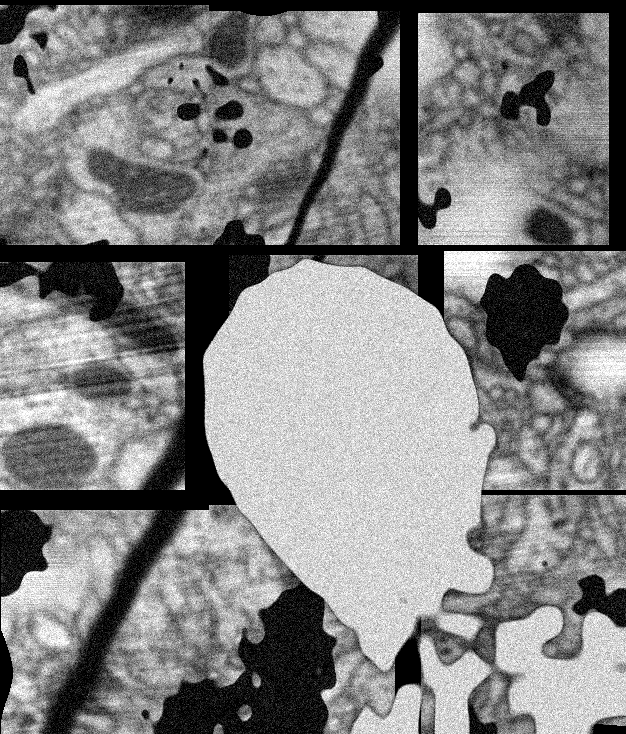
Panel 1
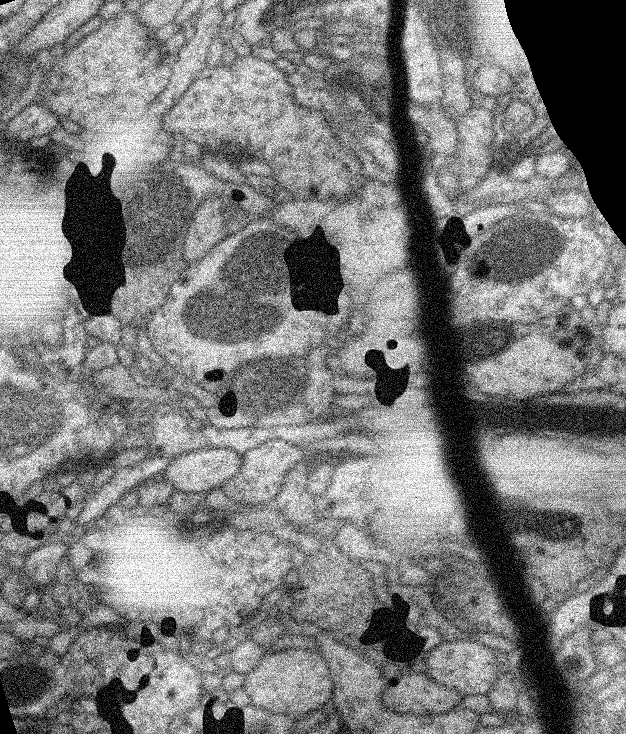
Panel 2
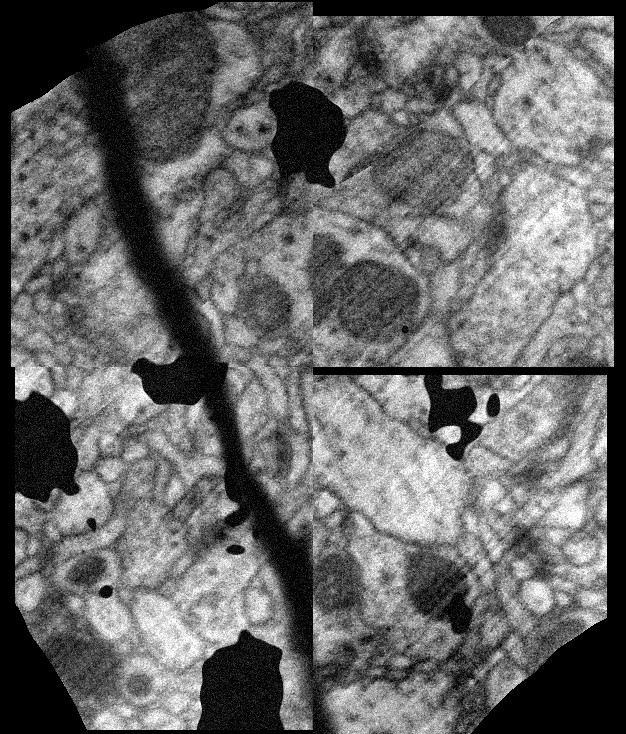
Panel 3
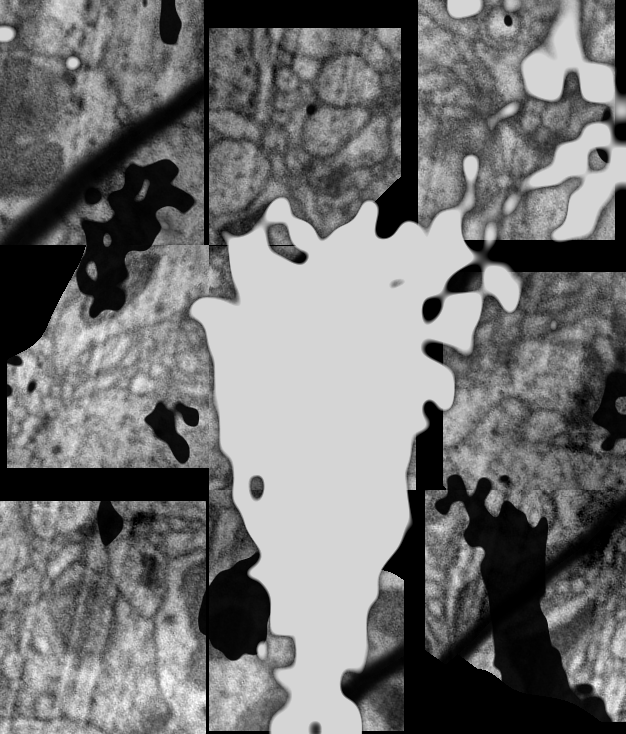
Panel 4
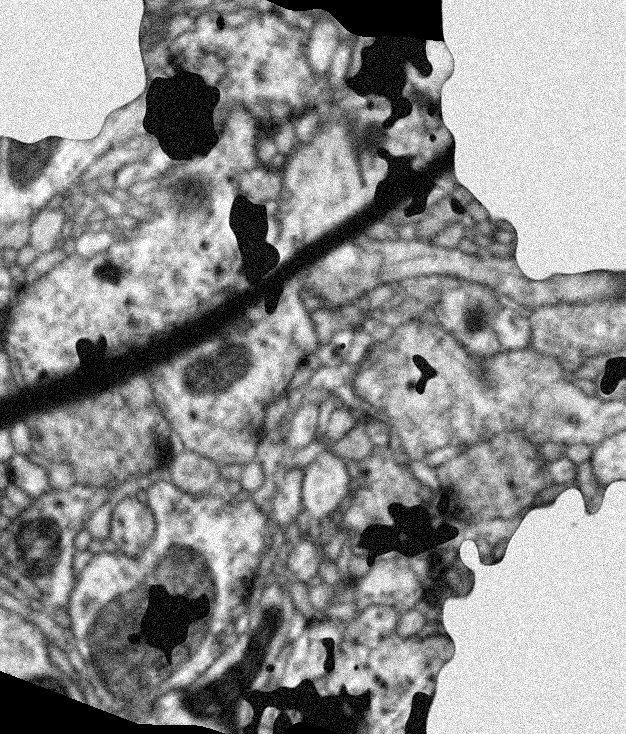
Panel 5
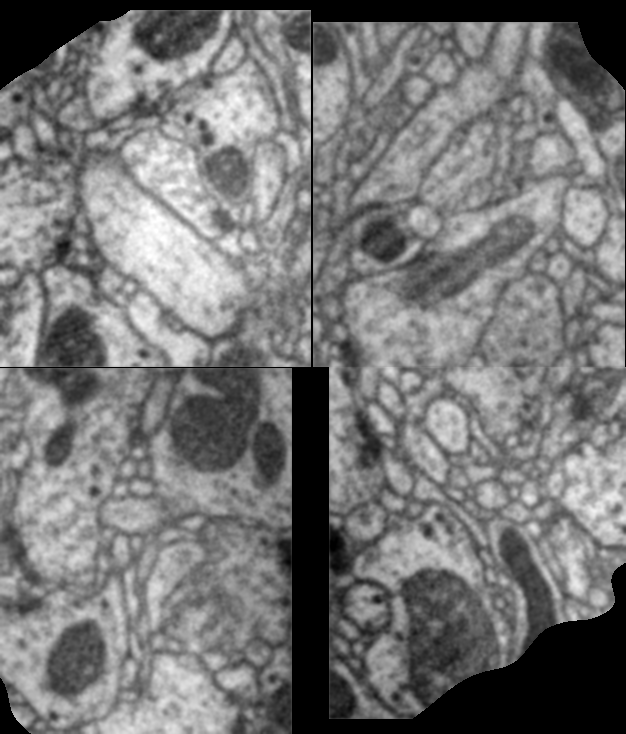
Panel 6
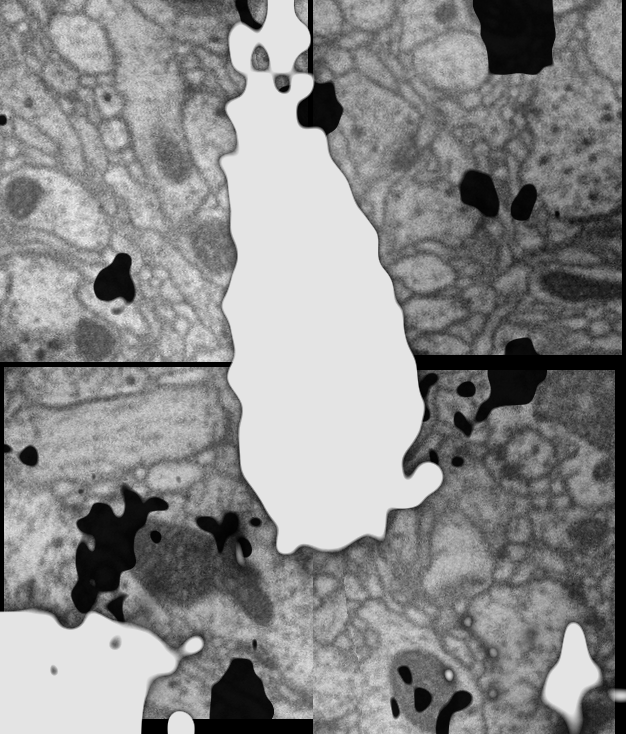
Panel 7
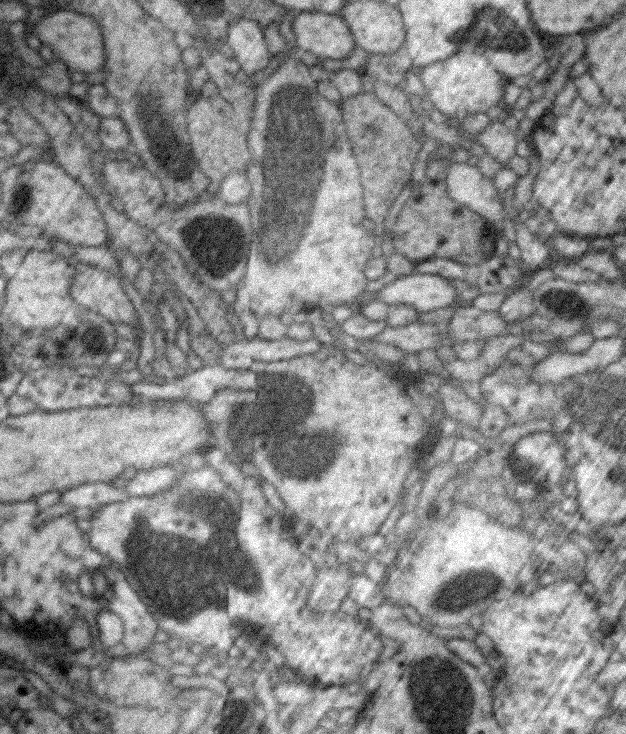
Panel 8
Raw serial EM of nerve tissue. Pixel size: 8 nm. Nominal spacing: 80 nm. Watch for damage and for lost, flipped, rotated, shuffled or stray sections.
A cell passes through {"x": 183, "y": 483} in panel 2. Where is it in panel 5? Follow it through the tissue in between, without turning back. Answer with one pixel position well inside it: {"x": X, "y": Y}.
{"x": 327, "y": 480}

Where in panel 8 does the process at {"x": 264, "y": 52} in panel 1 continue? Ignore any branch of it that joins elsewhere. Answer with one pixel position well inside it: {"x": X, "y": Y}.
{"x": 324, "y": 35}

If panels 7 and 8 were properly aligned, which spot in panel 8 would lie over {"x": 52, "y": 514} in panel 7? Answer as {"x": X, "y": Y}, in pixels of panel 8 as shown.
{"x": 44, "y": 522}

